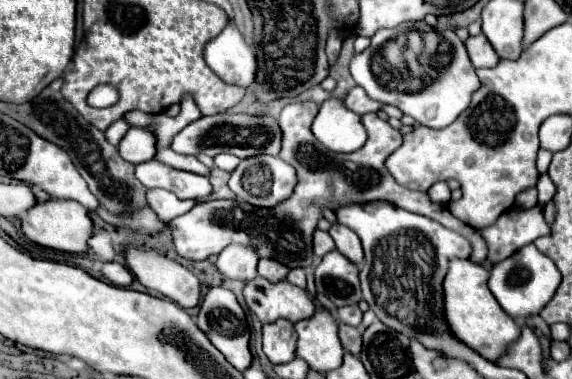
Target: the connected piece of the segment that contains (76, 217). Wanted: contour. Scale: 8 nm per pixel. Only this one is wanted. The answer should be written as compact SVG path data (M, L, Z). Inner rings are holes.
M46 200L34 204L26 212L26 216L22 218L22 232L26 234L28 240L40 246L82 254L86 252L88 238L92 236L92 220L88 216L88 210L84 210L84 206L80 206L74 200Z

